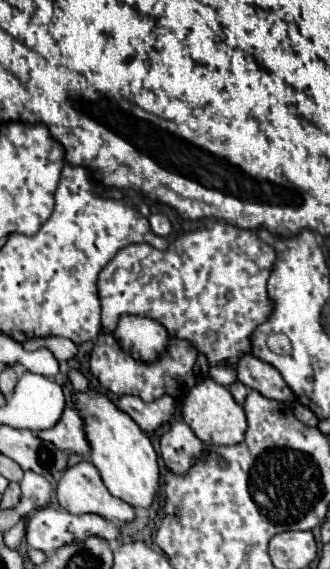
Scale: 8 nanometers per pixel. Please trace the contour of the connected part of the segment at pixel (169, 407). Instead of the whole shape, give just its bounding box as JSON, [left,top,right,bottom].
[117,394,177,432]

